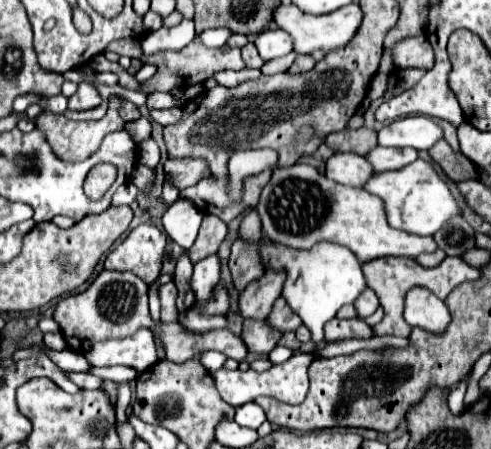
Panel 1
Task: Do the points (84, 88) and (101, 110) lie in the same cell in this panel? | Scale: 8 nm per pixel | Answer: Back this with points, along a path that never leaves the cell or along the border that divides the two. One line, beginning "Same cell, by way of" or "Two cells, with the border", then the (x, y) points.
Two cells, with the border (66, 110), (73, 112), (91, 110), (101, 105), (101, 103), (104, 100)

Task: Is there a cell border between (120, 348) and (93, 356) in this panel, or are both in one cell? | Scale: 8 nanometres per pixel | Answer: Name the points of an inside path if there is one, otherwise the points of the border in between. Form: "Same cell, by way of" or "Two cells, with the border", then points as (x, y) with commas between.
Same cell, by way of (106, 353)

